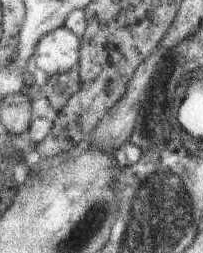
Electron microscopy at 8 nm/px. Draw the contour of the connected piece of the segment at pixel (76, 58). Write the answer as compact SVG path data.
M63 28L50 33L38 46L38 67L50 76L78 69L82 57L83 37Z

